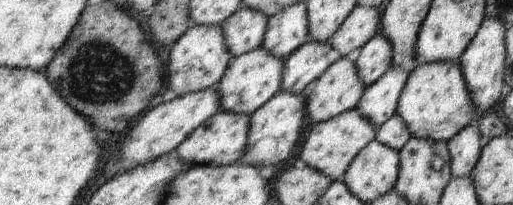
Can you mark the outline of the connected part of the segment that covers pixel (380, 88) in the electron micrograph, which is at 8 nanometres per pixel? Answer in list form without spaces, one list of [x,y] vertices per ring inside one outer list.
[[[390,67],[388,71],[362,94],[356,109],[373,126],[380,127],[394,114],[398,98],[406,85],[409,73],[401,67]]]

